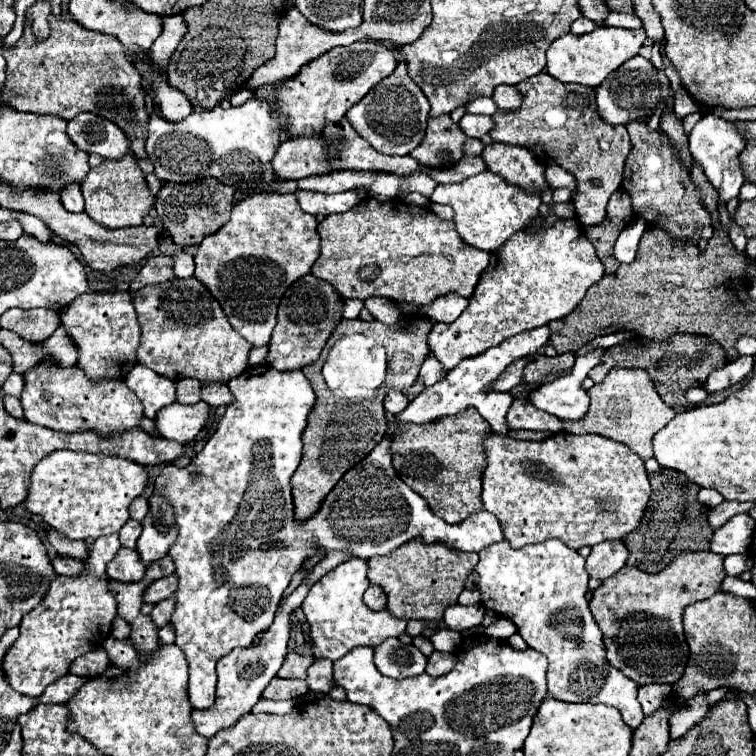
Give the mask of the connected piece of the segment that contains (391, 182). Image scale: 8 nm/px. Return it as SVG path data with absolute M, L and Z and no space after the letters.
M383 174L369 188L369 196L377 198L377 200L391 200L391 198L395 198L399 186L401 186L401 178L397 174Z

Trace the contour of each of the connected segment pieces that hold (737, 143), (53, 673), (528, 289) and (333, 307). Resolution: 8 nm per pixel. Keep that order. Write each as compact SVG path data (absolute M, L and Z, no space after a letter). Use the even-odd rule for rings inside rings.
M701 108L701 120L695 124L695 128L689 134L689 152L693 160L703 168L707 180L711 186L719 192L719 200L723 206L729 204L729 200L739 196L739 188L743 186L743 170L739 162L739 152L745 148L745 138L741 132L735 130L735 126L715 114L707 114L705 108Z
M119 534L97 538L89 548L89 560L85 562L87 572L77 578L57 576L51 582L45 600L23 618L19 626L21 634L3 662L5 676L15 692L33 698L41 696L53 680L67 674L75 658L99 648L109 638L111 620L117 616L117 606L107 588L105 566L109 560L113 560L119 548Z
M537 216L531 220L531 224L523 230L519 230L503 248L491 252L489 266L483 270L479 284L469 298L467 310L453 322L453 324L435 324L429 334L429 350L437 360L445 366L445 370L455 368L459 360L477 356L485 352L491 346L497 346L501 340L511 338L523 330L533 330L539 326L545 326L553 320L559 320L573 312L577 304L583 300L589 286L599 282L603 276L603 264L597 260L593 244L587 240L583 226L575 218L561 218L547 226L547 218ZM529 228L535 228L535 232L529 232Z
M307 274L297 282L293 282L279 304L277 326L269 342L267 362L279 372L291 372L291 370L303 370L305 366L319 360L319 354L327 344L331 332L343 318L341 316L343 306L345 298L331 284L319 280L313 274Z

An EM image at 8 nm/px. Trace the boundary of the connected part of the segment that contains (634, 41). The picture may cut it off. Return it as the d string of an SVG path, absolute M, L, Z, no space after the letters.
M597 26L591 34L575 36L565 34L555 40L547 50L547 72L557 78L559 82L577 82L583 86L597 88L615 68L619 68L625 60L639 54L647 34L641 34L641 28L611 28L611 26Z

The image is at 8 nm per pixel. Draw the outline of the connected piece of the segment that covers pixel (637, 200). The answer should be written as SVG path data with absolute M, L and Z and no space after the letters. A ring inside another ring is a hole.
M627 124L627 130L633 148L625 162L625 176L621 186L633 196L633 212L645 218L649 226L661 224L675 238L685 238L697 244L701 236L695 228L711 224L711 216L699 204L699 194L691 182L689 170L679 164L675 150L663 132L651 132L647 124ZM679 226L687 226L687 230L681 230Z

